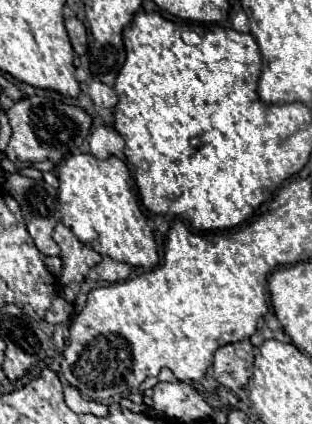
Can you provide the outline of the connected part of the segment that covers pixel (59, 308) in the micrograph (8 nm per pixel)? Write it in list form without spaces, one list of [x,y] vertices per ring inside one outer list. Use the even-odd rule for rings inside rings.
[[[57,297],[57,299],[53,301],[53,305],[51,305],[51,309],[47,311],[45,321],[55,323],[55,325],[59,325],[59,323],[67,323],[71,313],[73,313],[73,303],[67,303],[63,297]]]

